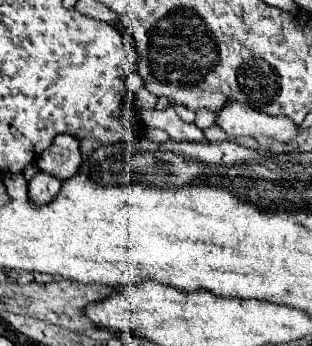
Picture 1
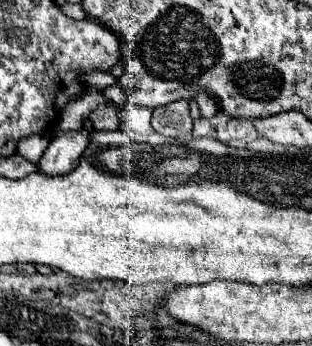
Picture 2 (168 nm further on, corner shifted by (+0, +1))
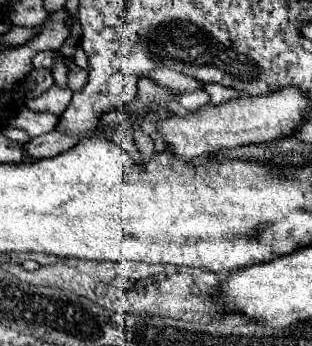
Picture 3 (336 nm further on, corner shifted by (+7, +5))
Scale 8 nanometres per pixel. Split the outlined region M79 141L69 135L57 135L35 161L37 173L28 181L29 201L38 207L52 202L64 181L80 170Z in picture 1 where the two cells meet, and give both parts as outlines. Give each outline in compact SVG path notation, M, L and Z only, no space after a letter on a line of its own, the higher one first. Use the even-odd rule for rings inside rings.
M57 135L51 145L35 161L39 171L58 178L60 183L74 177L80 170L79 141L69 135Z
M37 170L31 181L28 181L27 195L29 201L35 206L44 207L55 199L61 185L62 183L58 178Z

